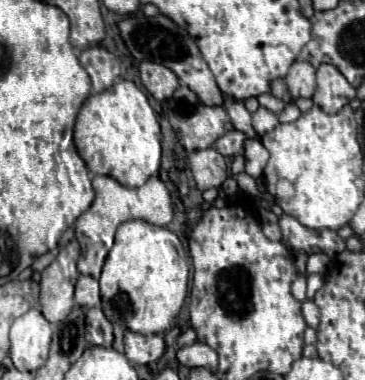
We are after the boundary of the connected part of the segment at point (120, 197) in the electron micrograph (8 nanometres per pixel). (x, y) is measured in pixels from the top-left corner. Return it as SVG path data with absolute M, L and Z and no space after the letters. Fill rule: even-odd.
M95 176L93 190L95 190L95 200L93 200L91 208L87 212L83 212L75 222L75 234L81 244L81 258L79 258L77 268L81 274L99 278L105 256L107 256L109 248L113 246L113 236L115 236L115 230L119 224L133 220L133 218L141 218L155 226L167 226L173 218L173 206L171 206L171 196L169 196L165 184L157 176L151 176L139 188L127 188L109 176Z

